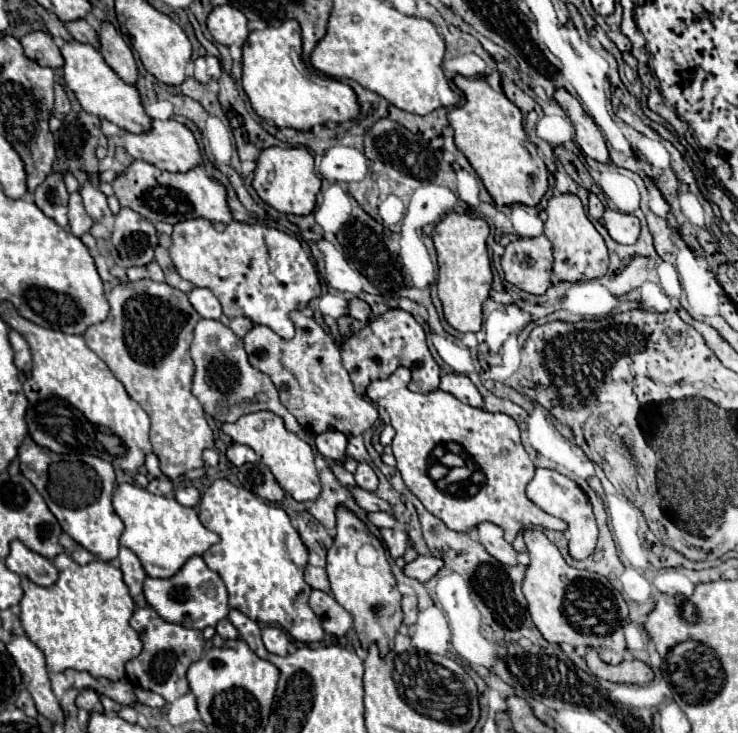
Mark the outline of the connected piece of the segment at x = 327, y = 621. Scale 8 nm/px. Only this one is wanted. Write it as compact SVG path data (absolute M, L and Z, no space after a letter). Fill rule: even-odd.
M312 590L310 594L310 608L322 622L322 628L334 636L344 636L352 628L350 614L332 598L332 594Z

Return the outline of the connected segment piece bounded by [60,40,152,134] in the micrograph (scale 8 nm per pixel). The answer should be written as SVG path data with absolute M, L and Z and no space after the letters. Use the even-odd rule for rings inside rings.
M68 42L62 50L62 56L66 60L64 64L64 80L66 86L76 94L78 102L82 104L82 108L98 118L110 120L112 124L120 126L126 132L132 134L144 134L152 128L152 118L146 114L140 94L136 90L134 84L124 82L100 56L100 52L94 46L82 44L82 42Z

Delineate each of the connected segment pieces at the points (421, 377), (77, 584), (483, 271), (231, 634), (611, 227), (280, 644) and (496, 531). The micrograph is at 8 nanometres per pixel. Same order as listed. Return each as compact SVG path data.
M400 308L388 310L386 314L368 322L366 328L352 334L342 344L342 366L348 370L354 390L358 394L364 394L372 380L388 378L398 366L404 366L412 372L412 382L410 382L412 392L428 394L438 390L440 386L440 366L434 362L426 346L424 328L414 320L412 314Z
M58 554L54 566L58 568L60 578L48 588L38 586L28 578L22 578L20 582L24 590L20 620L28 638L44 652L50 672L72 668L80 672L86 670L96 678L124 678L124 666L130 658L140 654L142 642L130 626L134 600L130 600L122 570L104 560L92 560L90 564L80 566L68 554Z
M450 212L434 228L432 240L438 254L438 298L444 306L446 322L458 332L478 332L482 328L482 302L490 296L492 266L486 240L490 228L482 218Z
M220 620L218 624L216 624L216 632L226 640L226 638L238 638L238 632L236 632L236 628L230 624L230 620Z
M606 208L604 226L610 238L618 244L634 244L640 236L640 220L634 214L620 214Z
M268 626L264 628L262 632L262 640L264 640L264 646L270 654L278 654L278 656L286 656L288 654L288 636L282 628L276 628L276 626Z
M482 522L478 528L476 528L476 534L480 534L480 542L484 544L484 548L498 560L498 562L504 562L508 566L516 566L518 560L518 552L514 550L512 544L508 544L504 540L504 532L500 530L500 526L496 524L490 524L490 522Z

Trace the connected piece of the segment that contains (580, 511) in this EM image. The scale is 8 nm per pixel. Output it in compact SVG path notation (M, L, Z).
M536 468L536 476L528 484L526 494L538 508L542 508L544 512L548 512L556 518L562 518L568 524L566 538L568 538L568 548L570 548L572 558L586 560L594 552L598 528L596 528L596 520L594 520L594 514L592 514L592 504L590 504L588 496L584 494L584 490L580 490L580 486L574 480L570 480L568 476L564 476L556 470Z

